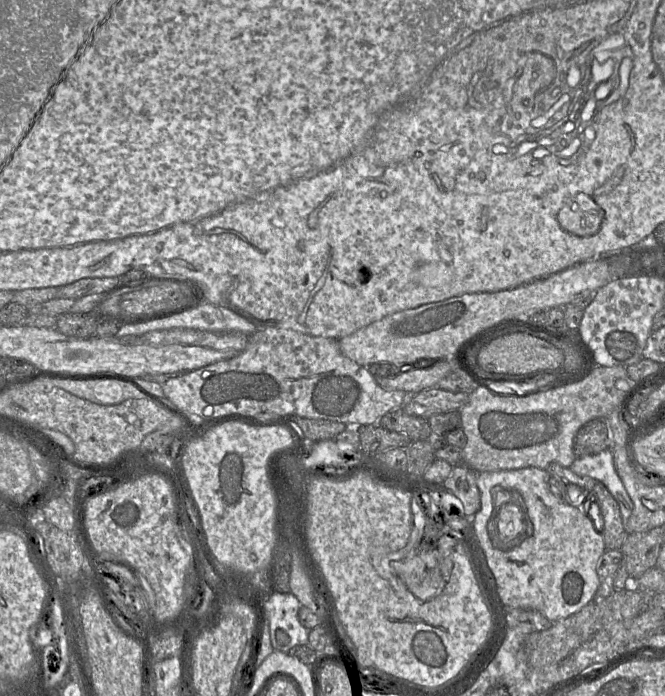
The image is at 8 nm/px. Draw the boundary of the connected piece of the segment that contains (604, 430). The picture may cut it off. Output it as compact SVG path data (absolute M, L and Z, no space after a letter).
M599 417L587 422L574 439L576 458L598 454L606 449L612 451L613 431L608 417Z

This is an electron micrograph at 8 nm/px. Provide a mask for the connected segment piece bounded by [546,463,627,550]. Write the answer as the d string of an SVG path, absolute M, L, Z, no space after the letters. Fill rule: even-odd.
M550 463L546 470L549 473L549 489L560 500L572 506L589 507L594 511L597 518L601 518L602 536L607 549L620 549L627 537L620 508L616 499L606 486L589 476L575 474L569 467L563 467L558 463Z

